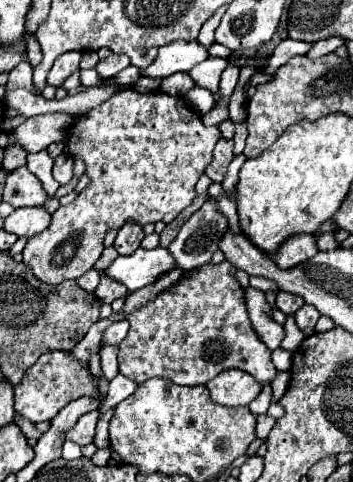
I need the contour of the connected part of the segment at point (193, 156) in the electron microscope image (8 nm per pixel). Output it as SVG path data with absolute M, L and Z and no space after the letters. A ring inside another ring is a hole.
M119 91L103 105L91 109L87 117L77 117L67 131L69 155L85 163L89 185L69 205L61 205L51 215L51 225L41 235L29 237L23 249L23 261L45 283L61 283L79 279L87 273L103 253L103 237L111 229L119 229L125 221L135 221L145 227L147 223L173 221L193 199L195 183L213 159L213 147L221 139L219 127L205 127L201 117L187 107L183 97L171 97L161 91L139 93Z

